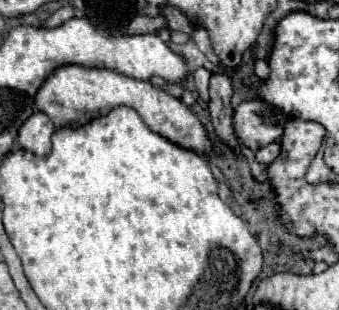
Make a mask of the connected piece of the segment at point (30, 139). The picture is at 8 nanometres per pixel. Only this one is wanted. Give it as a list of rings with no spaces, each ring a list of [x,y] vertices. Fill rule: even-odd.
[[[45,112],[31,114],[19,128],[19,146],[37,154],[47,156],[51,152],[51,134],[55,132],[53,122]]]

